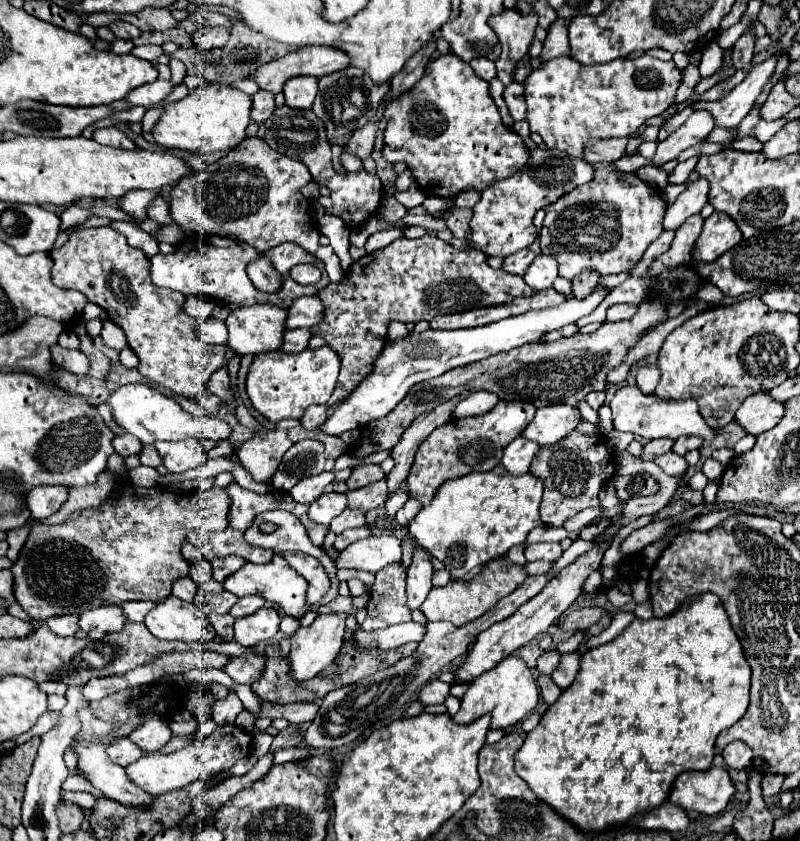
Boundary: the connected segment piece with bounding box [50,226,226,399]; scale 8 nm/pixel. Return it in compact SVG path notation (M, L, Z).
M112 227L75 229L68 237L68 243L50 251L50 257L54 259L52 281L62 289L74 289L74 291L84 293L90 303L102 307L108 313L108 319L124 331L130 349L138 355L138 359L140 359L138 371L152 385L160 385L162 389L166 389L170 393L194 399L206 387L210 375L218 367L224 365L226 347L208 345L196 337L198 323L202 323L202 321L184 313L182 305L184 305L186 297L178 291L156 287L150 281L150 259L140 249L130 247L126 243L126 237L120 235L118 231L114 231Z

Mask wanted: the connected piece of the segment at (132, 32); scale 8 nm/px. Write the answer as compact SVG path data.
M116 21L110 25L112 33L118 37L118 39L136 39L140 35L140 29L130 25L130 23L124 23L124 21Z

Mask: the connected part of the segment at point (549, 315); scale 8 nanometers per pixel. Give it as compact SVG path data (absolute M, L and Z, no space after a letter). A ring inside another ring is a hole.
M600 285L592 291L592 295L586 295L586 299L578 297L566 297L564 303L558 307L546 307L542 311L528 311L522 315L514 315L508 319L502 319L498 323L490 323L486 327L472 327L472 329L454 329L454 331L442 331L442 329L426 329L420 333L408 333L402 339L386 341L382 355L374 359L374 367L362 383L334 409L334 413L326 419L326 423L320 427L322 433L328 435L340 435L344 431L362 429L370 421L376 421L380 417L386 417L410 391L410 387L438 377L450 369L476 363L480 359L486 359L490 355L510 351L514 347L520 347L524 343L540 341L540 337L548 331L560 329L568 323L576 323L580 317L592 313L604 297L610 293L610 287Z

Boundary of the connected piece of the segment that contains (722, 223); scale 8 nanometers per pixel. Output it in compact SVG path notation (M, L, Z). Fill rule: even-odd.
M714 211L704 221L704 227L696 241L692 257L702 261L714 261L722 253L726 253L730 247L734 247L740 239L742 239L742 233L738 225L730 219L730 215Z

